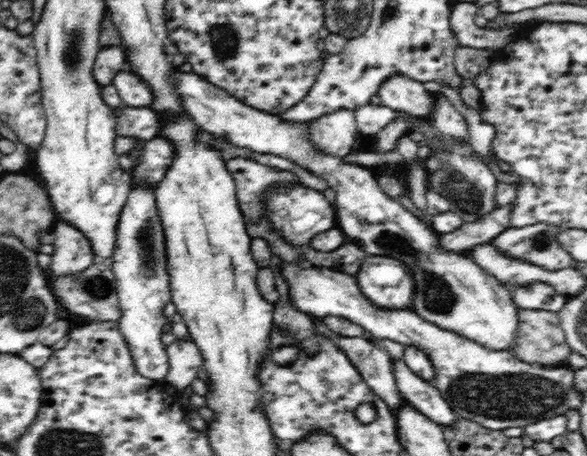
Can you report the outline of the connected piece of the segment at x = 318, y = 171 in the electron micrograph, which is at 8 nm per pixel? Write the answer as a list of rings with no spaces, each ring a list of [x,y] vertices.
[[[193,72],[172,73],[172,84],[177,95],[181,98],[184,111],[201,130],[227,140],[237,147],[247,147],[257,154],[272,153],[289,159],[313,174],[321,176],[327,182],[328,188],[337,194],[336,209],[337,227],[368,256],[384,256],[395,258],[408,267],[414,277],[413,310],[428,323],[433,323],[446,331],[453,331],[458,335],[473,340],[489,349],[512,351],[516,346],[517,329],[519,329],[519,307],[514,302],[508,285],[503,285],[493,275],[487,274],[475,261],[464,253],[444,251],[440,249],[439,235],[429,224],[423,223],[407,211],[400,201],[386,195],[377,182],[372,169],[353,163],[343,162],[343,157],[335,157],[328,153],[320,153],[322,149],[312,147],[308,139],[310,121],[284,121],[278,115],[265,113],[253,109],[230,96],[225,90],[214,86],[200,75]]]

